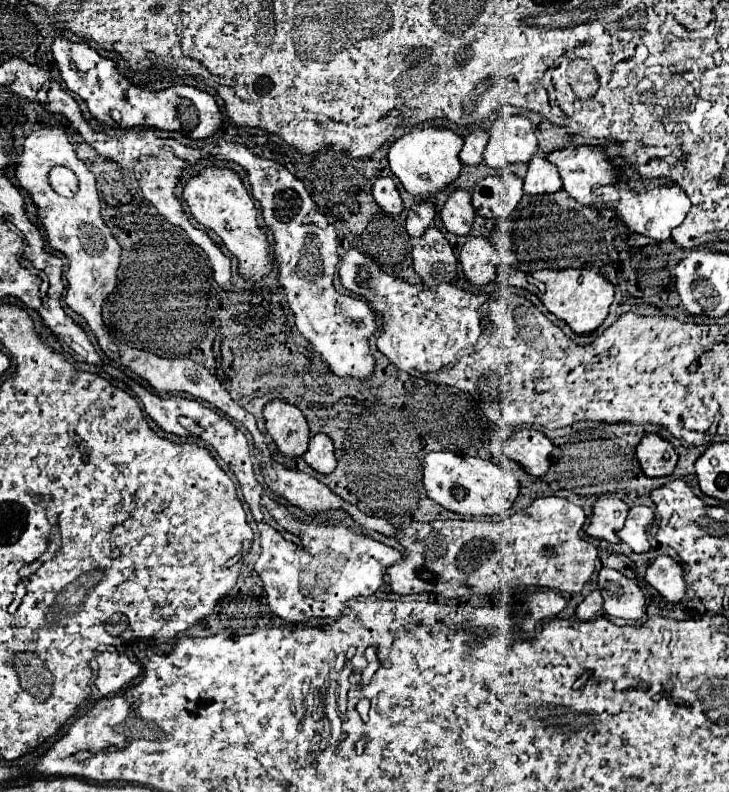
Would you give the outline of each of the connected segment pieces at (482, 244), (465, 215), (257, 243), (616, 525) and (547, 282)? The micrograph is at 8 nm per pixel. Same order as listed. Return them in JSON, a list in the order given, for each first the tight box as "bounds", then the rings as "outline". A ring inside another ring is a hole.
[{"bounds":[459,237,499,287],"outline":[[[471,237],[461,253],[459,261],[465,273],[465,279],[475,287],[483,287],[495,279],[495,271],[499,265],[495,247],[485,237]]]},{"bounds":[441,189,475,235],"outline":[[[457,189],[449,195],[447,203],[441,209],[443,227],[453,235],[467,235],[471,231],[475,211],[471,205],[471,193],[465,189]]]},{"bounds":[183,167,271,283],"outline":[[[207,167],[197,177],[189,179],[183,189],[183,199],[189,205],[191,215],[203,227],[215,231],[231,255],[237,257],[237,273],[251,281],[259,283],[271,271],[271,257],[269,257],[269,241],[267,231],[257,223],[257,209],[253,199],[249,197],[247,189],[243,187],[239,175],[231,169],[223,167]]]},{"bounds":[587,497,629,543],"outline":[[[599,497],[593,507],[591,523],[587,525],[587,535],[593,539],[605,539],[609,543],[619,543],[617,531],[625,525],[629,505],[617,497]]]},{"bounds":[505,267,613,335],"outline":[[[505,267],[509,285],[513,287],[523,287],[529,289],[531,293],[535,293],[541,303],[547,307],[549,313],[553,313],[557,319],[565,321],[573,333],[577,335],[589,335],[593,333],[597,327],[603,325],[607,313],[609,313],[609,305],[613,303],[613,287],[611,283],[601,277],[599,273],[595,273],[593,269],[567,269],[567,271],[537,271],[531,275],[533,281],[543,283],[543,291],[535,285],[529,283],[527,275],[523,275],[521,271],[515,271],[513,267]]]}]

